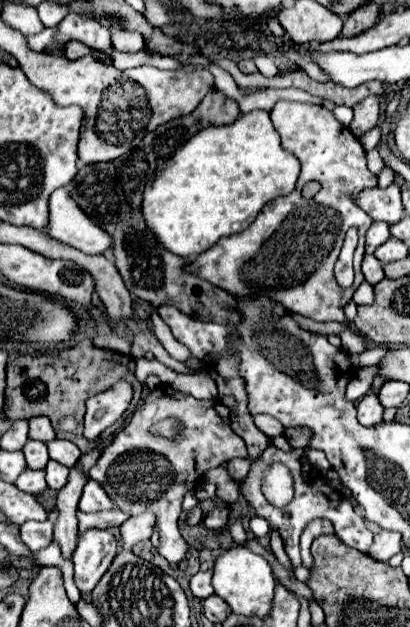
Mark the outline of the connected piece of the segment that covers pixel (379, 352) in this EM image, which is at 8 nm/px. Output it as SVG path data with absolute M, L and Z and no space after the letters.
M376 345L376 347L372 347L372 349L368 349L364 355L360 353L360 355L352 355L350 359L352 359L352 365L358 369L358 365L362 365L362 367L366 367L366 365L376 365L384 355L388 355L390 353L390 347L380 347L380 345Z

